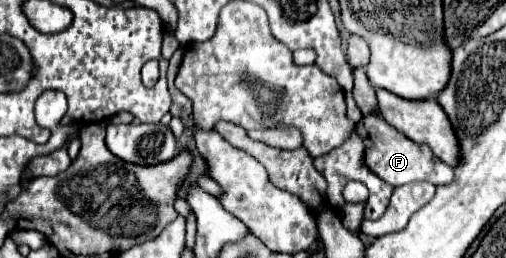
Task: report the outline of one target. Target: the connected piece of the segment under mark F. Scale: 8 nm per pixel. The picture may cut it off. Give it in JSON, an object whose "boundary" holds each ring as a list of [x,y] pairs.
{"boundary":[[[362,115],[362,119],[356,125],[356,135],[364,141],[364,165],[392,187],[400,187],[412,181],[428,181],[434,185],[446,185],[454,177],[452,167],[440,161],[426,145],[412,143],[410,139],[406,139],[402,133],[392,129],[386,121],[382,121],[376,115]]]}

